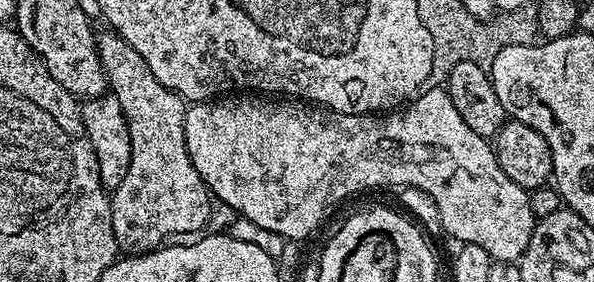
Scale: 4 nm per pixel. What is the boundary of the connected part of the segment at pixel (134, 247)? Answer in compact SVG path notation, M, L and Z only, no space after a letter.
M106 29L106 32L97 36L98 52L100 53L100 65L106 74L109 94L116 97L116 101L120 101L120 109L126 118L128 125L128 137L130 138L130 160L128 161L128 173L124 173L124 181L120 181L120 185L113 188L110 195L110 208L112 209L112 233L116 233L116 241L118 242L119 252L131 255L147 255L149 251L156 251L163 246L173 235L186 235L182 237L190 237L195 233L201 232L206 222L210 219L210 203L212 204L212 196L207 188L205 181L200 177L200 173L196 173L196 165L192 165L190 154L186 148L186 134L184 133L184 121L186 120L187 100L178 96L172 89L168 89L164 85L160 85L160 81L156 81L156 77L152 74L152 69L148 69L148 65L144 62L144 57L140 57L140 53L136 53L136 49L132 49L132 45L128 45L128 41L124 41L124 37L120 37L112 29Z

